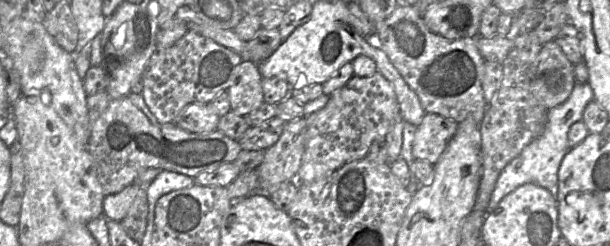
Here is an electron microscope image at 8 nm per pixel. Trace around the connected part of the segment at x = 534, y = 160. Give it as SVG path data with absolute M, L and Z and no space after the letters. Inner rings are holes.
M588 82L576 83L568 99L549 110L543 133L531 141L501 171L488 204L488 212L494 210L507 194L526 183L534 183L547 189L557 200L559 167L566 153L571 149L568 144L569 129L574 123L582 120L587 104L593 99L594 93Z

